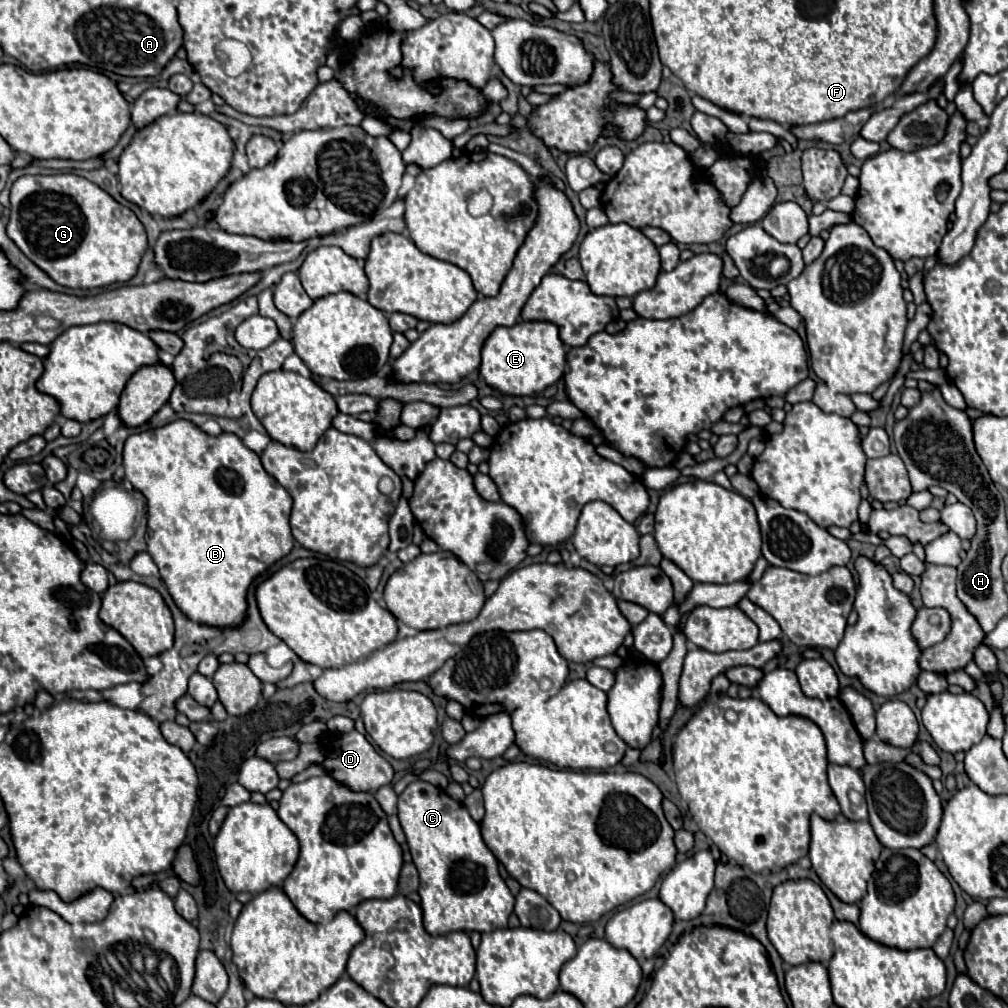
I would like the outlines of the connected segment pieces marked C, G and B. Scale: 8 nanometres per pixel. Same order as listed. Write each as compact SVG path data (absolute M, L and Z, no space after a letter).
M415 780L399 794L399 820L421 878L419 896L425 930L447 934L453 930L487 932L505 928L515 896L501 878L497 858L483 842L479 824L469 816L469 810L445 790Z
M75 174L21 176L11 188L11 214L7 224L7 236L31 262L45 270L57 284L85 290L131 280L147 248L145 228L139 218L129 208L115 202L105 190Z
M175 420L161 428L131 434L127 438L125 450L123 450L123 468L125 468L125 478L133 484L133 488L137 488L147 498L147 532L145 532L147 552L151 554L153 562L157 564L161 578L165 580L165 586L167 586L169 594L173 596L175 604L195 622L209 624L209 626L239 626L243 622L245 610L247 610L245 594L247 594L249 584L255 580L255 576L263 574L273 562L287 556L293 548L293 536L291 536L291 528L289 528L289 514L291 514L293 500L291 500L289 492L283 486L279 486L279 482L275 482L275 478L271 474L267 474L263 470L259 456L253 450L249 450L241 442L239 436L227 434L227 432L223 432L219 436L209 436L189 420Z

